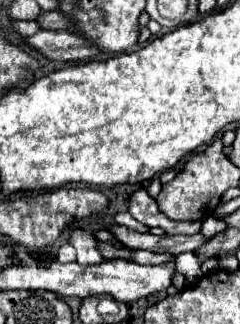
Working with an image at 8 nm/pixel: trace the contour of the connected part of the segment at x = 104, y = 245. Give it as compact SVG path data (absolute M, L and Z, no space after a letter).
M99 242L99 252L105 260L131 260L131 250L115 248L109 242Z

